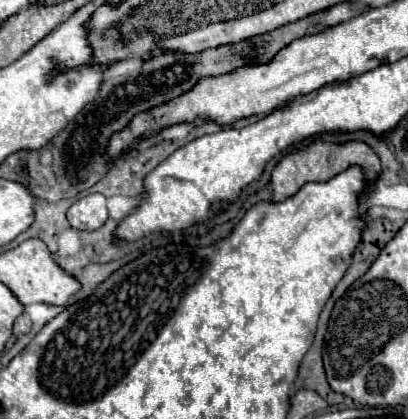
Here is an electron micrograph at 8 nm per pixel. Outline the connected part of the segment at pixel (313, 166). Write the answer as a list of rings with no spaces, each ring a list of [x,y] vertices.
[[[314,141],[310,147],[286,155],[276,165],[276,169],[272,171],[272,179],[270,179],[272,193],[274,193],[272,201],[276,201],[276,203],[284,201],[284,199],[292,197],[294,193],[298,193],[298,189],[304,183],[308,183],[308,181],[324,183],[324,181],[336,177],[338,173],[346,171],[352,165],[358,165],[362,169],[366,181],[376,181],[380,177],[380,159],[374,155],[374,151],[366,143],[352,141],[352,143],[346,143],[346,145],[336,145],[336,143],[328,143],[328,141]]]

